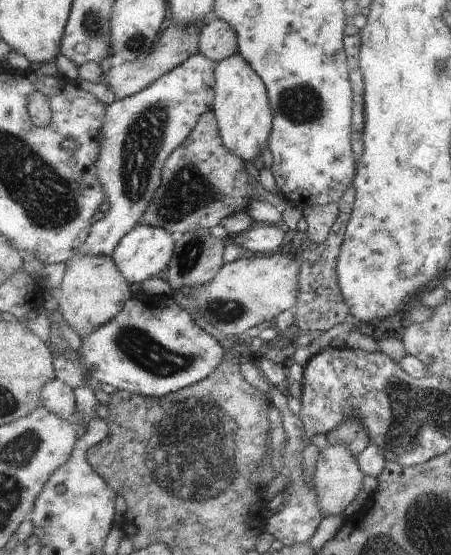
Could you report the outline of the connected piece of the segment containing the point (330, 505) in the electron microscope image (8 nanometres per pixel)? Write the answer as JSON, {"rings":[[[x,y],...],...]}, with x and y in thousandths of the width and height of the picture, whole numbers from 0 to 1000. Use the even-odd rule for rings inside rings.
{"rings":[[[732,800],[707,820],[696,858],[696,876],[718,932],[761,928],[765,917],[792,899],[805,881],[807,849],[796,841],[792,825],[761,802]]]}

